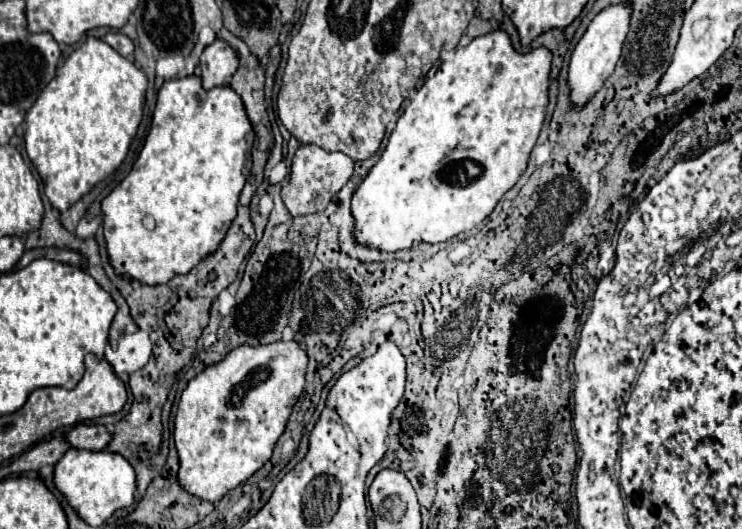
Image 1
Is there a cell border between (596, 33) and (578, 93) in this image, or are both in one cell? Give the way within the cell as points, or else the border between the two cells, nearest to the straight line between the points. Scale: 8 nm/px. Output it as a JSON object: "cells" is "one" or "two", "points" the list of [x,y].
{"cells":"one","points":[[591,53],[584,75]]}

